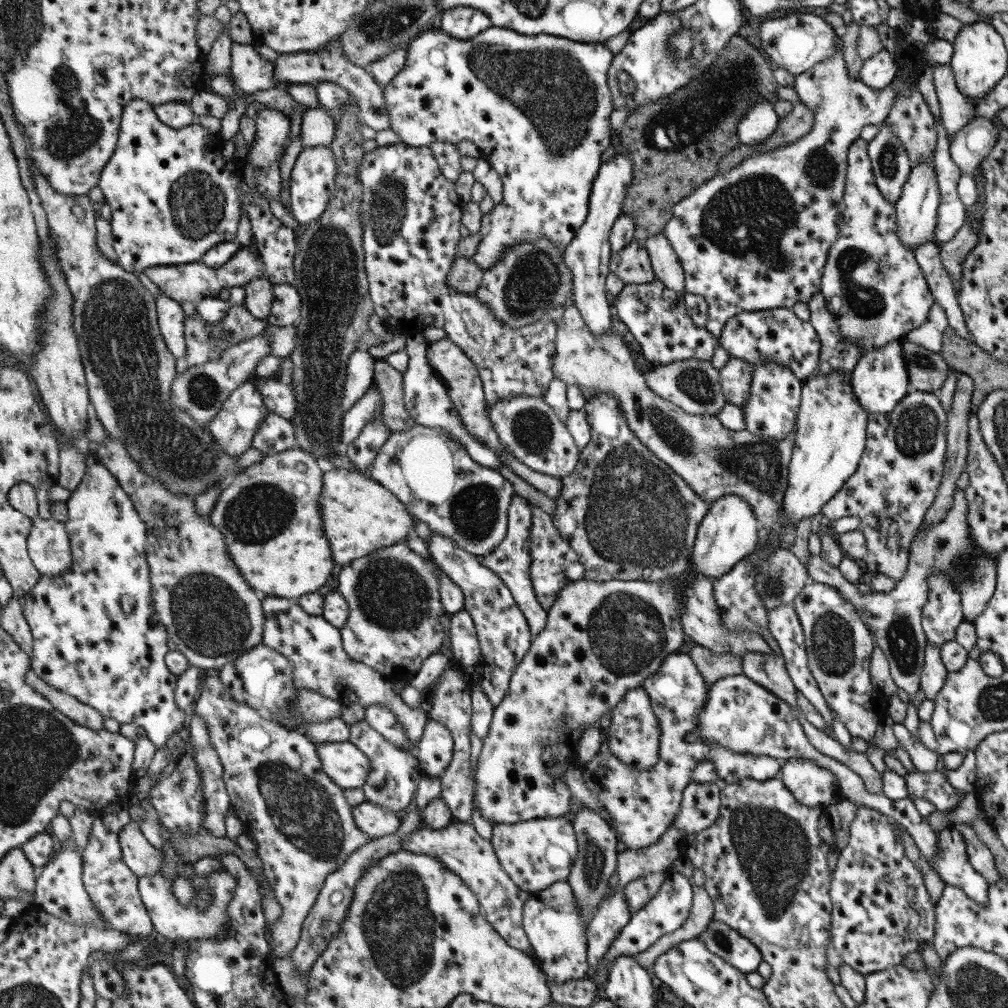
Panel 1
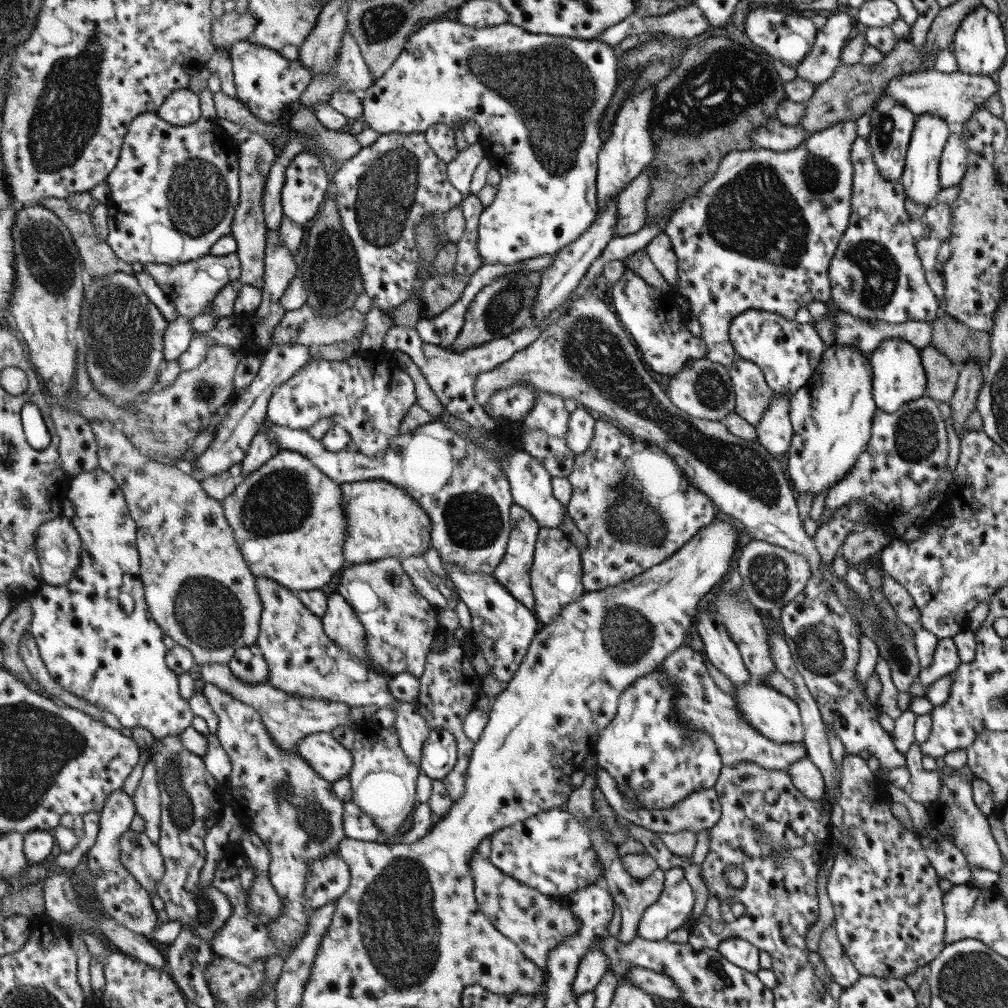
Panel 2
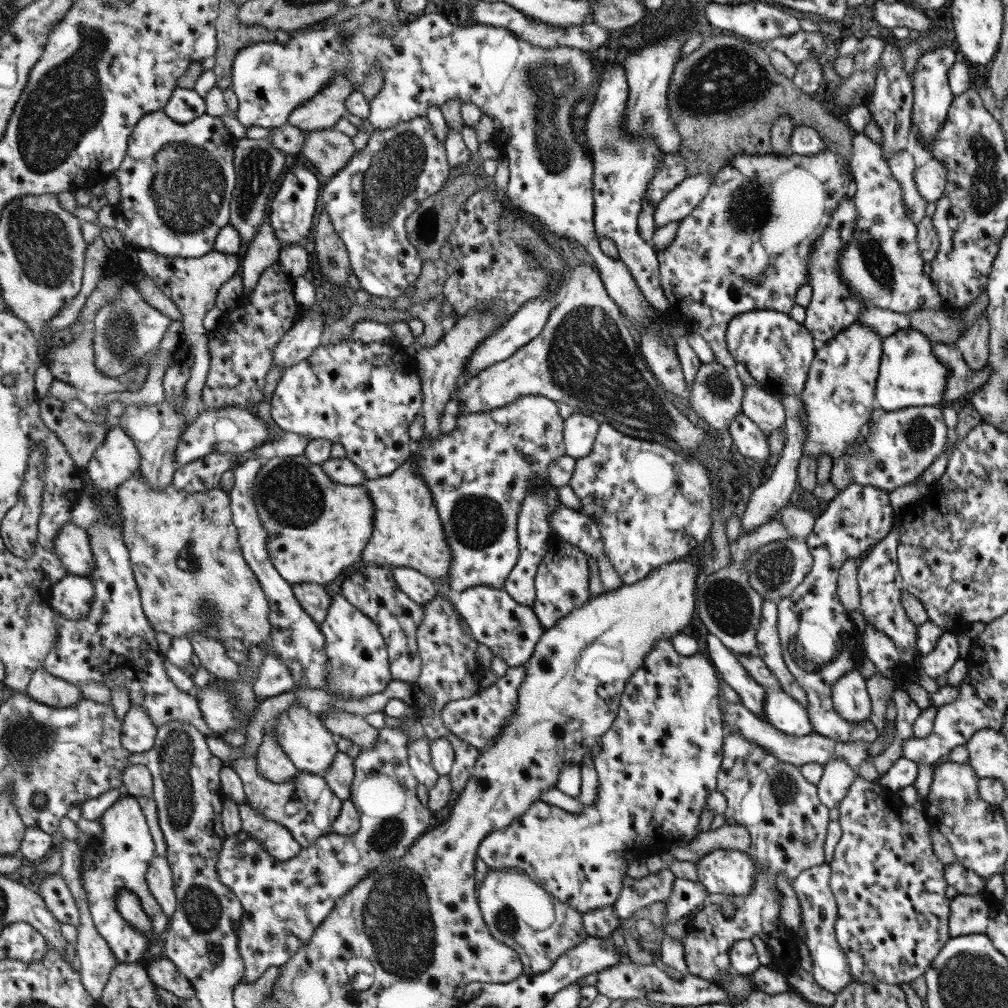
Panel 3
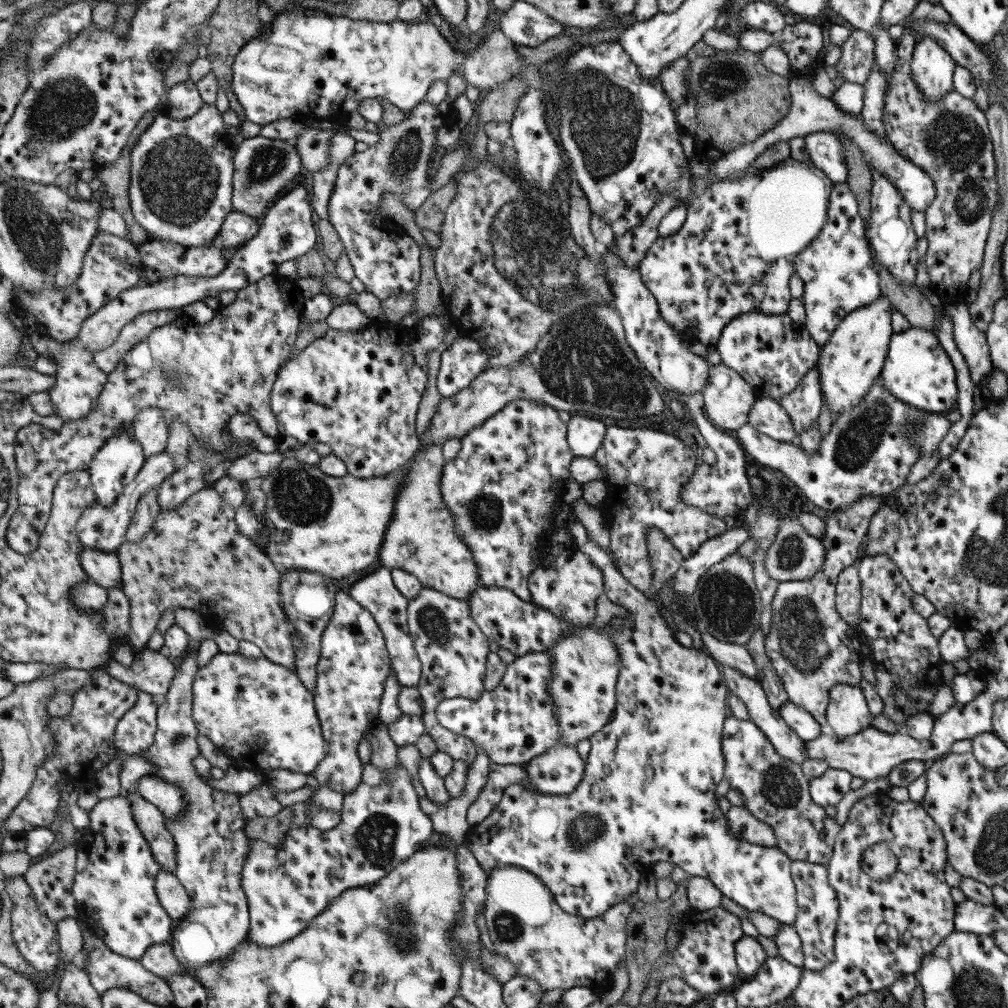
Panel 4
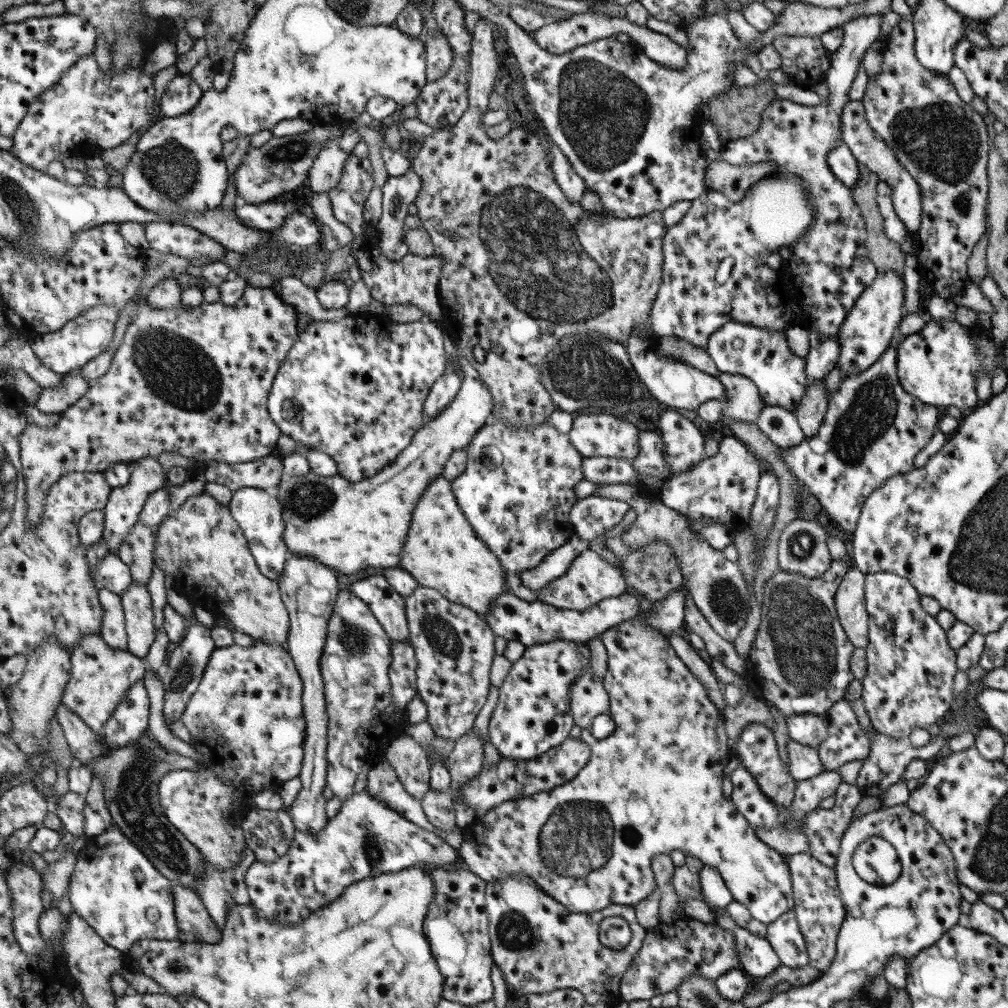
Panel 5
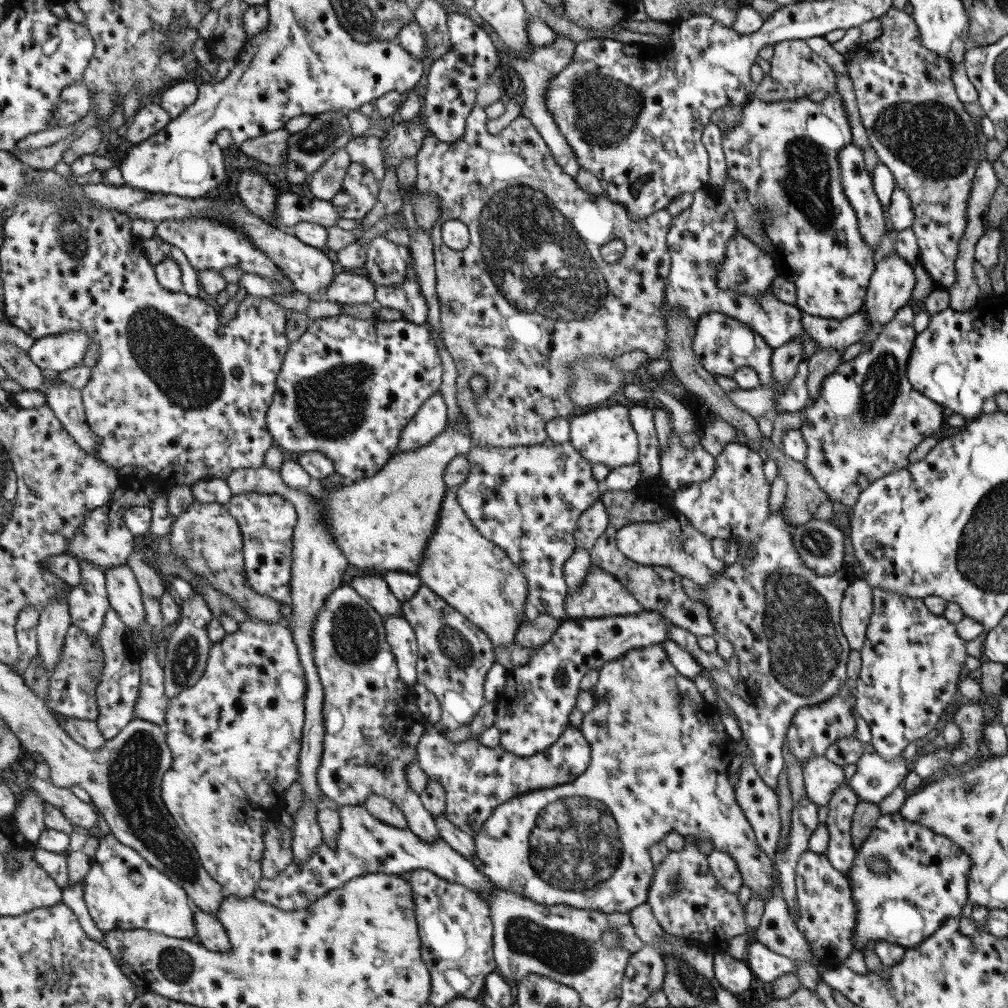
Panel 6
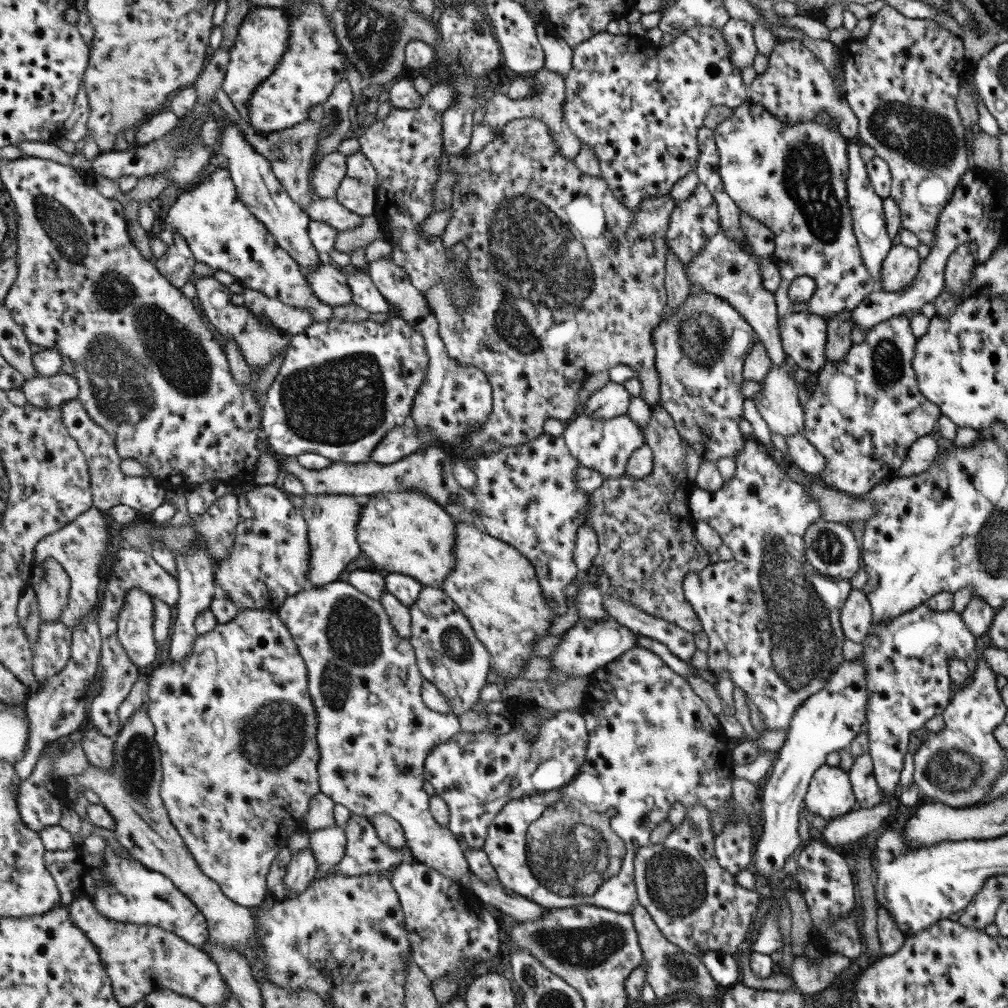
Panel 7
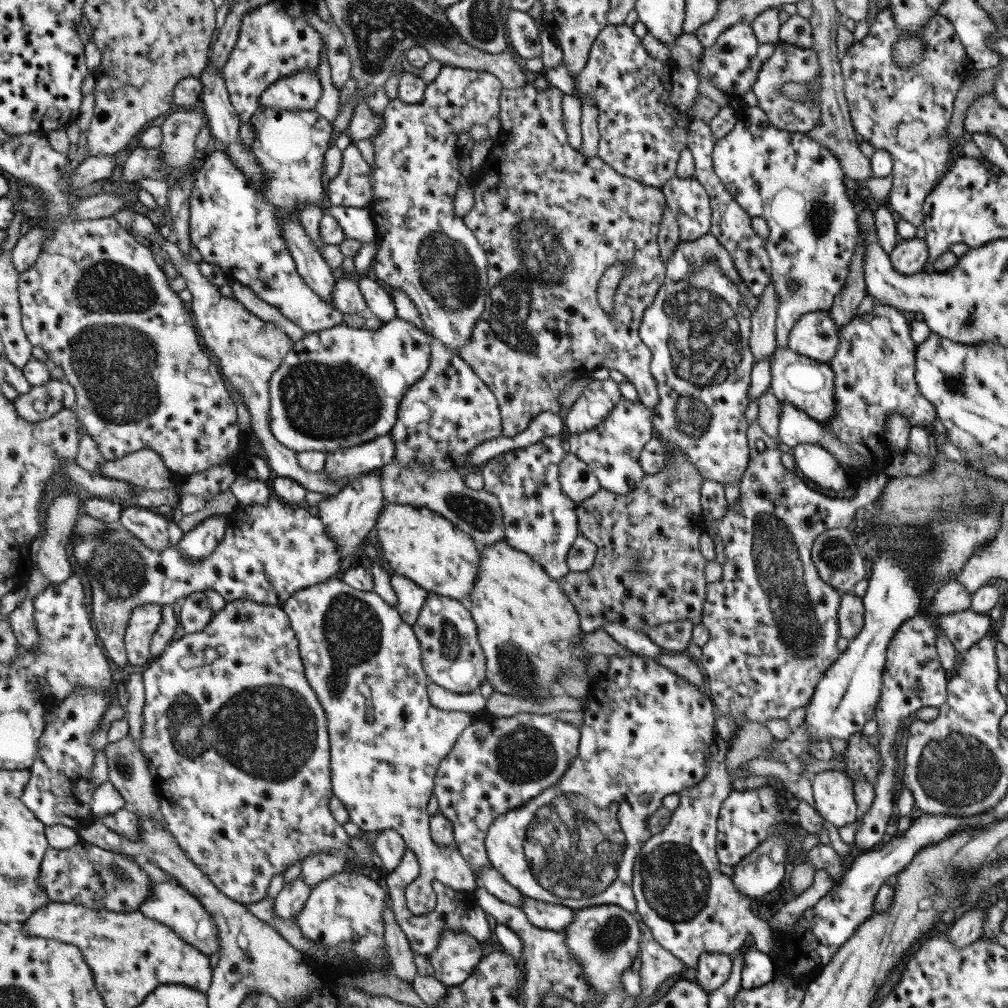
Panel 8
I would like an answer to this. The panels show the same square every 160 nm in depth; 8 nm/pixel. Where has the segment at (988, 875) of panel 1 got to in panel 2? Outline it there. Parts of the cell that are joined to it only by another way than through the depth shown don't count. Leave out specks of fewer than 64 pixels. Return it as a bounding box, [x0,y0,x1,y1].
[927,770,1002,874]

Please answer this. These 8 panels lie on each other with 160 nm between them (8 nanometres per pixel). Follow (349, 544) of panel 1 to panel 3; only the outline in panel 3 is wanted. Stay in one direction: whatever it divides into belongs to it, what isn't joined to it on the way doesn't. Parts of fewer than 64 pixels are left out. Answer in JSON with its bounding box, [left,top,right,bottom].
[362,459,452,582]

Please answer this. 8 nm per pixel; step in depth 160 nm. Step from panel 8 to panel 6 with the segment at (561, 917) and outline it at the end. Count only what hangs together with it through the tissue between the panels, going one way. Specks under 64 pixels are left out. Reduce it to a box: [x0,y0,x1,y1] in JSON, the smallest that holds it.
[255,805,497,911]

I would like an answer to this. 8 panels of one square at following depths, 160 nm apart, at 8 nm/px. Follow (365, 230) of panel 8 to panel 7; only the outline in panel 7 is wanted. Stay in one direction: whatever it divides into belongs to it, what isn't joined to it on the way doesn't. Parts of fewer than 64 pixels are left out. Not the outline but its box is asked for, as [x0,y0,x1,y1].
[303,198,364,231]

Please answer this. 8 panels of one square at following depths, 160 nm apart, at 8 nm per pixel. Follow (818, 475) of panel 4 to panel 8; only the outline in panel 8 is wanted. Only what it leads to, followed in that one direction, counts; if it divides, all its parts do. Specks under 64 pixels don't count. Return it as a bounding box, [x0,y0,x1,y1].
[822,306,936,485]

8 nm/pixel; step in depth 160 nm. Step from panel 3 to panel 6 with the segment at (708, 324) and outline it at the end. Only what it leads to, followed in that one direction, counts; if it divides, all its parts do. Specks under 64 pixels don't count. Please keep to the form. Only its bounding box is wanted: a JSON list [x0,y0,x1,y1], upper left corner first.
[662,188,818,360]

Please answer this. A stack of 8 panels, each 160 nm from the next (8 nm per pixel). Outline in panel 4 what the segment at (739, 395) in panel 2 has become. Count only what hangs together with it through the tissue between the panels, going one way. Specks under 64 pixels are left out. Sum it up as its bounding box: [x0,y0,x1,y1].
[748,395,796,443]

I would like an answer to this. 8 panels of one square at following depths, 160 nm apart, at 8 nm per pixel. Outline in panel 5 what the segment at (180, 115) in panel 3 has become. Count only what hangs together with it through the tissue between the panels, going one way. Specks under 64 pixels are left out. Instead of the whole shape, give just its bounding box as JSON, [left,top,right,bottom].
[160,74,204,117]

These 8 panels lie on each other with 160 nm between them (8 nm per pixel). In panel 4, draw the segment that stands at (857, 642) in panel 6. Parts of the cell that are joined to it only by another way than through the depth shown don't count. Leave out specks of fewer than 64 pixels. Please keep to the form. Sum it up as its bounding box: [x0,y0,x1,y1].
[834,564,860,629]

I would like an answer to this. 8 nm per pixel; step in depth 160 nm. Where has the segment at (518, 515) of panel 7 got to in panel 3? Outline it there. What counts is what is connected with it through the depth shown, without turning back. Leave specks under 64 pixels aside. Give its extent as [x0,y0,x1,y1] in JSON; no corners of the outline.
[413,395,565,592]

